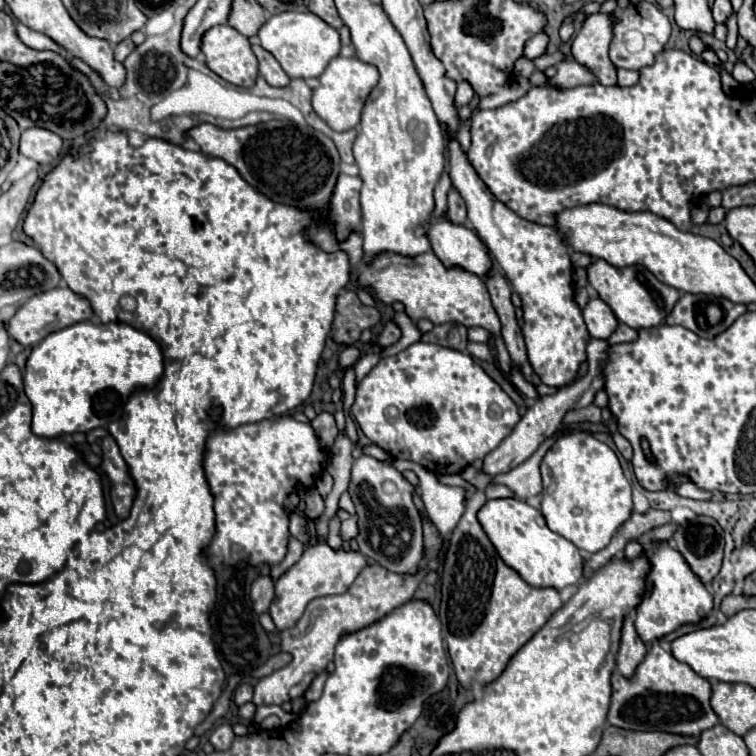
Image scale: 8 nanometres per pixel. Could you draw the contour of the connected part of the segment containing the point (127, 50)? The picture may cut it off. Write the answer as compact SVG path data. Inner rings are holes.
M125 38L121 44L115 46L115 58L117 58L119 62L123 62L123 60L133 52L133 48L135 48L133 40L131 40L131 38Z

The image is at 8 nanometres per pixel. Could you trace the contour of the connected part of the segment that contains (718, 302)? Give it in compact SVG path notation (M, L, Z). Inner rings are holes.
M683 294L665 318L665 324L679 324L701 338L713 338L725 332L743 312L745 304L733 304L725 298L705 294Z

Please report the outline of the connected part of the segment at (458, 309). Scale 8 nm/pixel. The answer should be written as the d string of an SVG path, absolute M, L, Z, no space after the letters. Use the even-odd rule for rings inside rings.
M315 226L309 228L309 238L319 244L325 252L335 252L335 250L345 250L349 254L351 264L359 264L361 276L359 282L361 286L371 286L377 294L377 298L385 304L393 304L393 302L403 302L405 304L405 312L409 314L409 318L413 322L427 318L433 324L445 324L445 322L459 322L467 328L473 326L481 326L485 330L489 330L493 334L493 338L497 340L497 360L501 370L509 376L509 368L511 368L511 358L509 352L501 340L501 322L499 316L491 304L489 292L485 282L479 276L473 276L471 272L453 266L447 268L435 254L433 250L429 250L427 254L415 256L415 258L405 258L399 254L379 254L375 258L375 262L371 266L363 264L363 248L361 248L361 236L359 234L351 234L343 244L337 242L333 230L329 226Z

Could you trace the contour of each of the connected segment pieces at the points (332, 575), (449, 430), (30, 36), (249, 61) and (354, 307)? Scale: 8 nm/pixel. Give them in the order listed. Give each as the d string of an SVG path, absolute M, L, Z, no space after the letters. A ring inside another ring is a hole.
M327 544L307 546L301 560L275 582L275 600L269 606L269 614L277 630L293 628L295 622L303 616L303 610L309 604L309 600L319 596L329 596L329 594L343 594L353 584L357 574L365 568L365 564L367 564L365 556L353 550L333 552Z
M415 342L395 356L381 358L379 364L357 384L351 412L363 434L373 444L381 446L391 458L417 462L433 474L457 474L473 460L483 460L511 434L521 418L517 404L469 354L425 342Z
M17 24L17 34L21 38L21 42L25 42L27 46L35 48L35 50L55 50L55 52L63 52L63 48L59 44L55 44L49 36L35 32L31 28L27 28L25 24Z
M215 26L205 32L203 46L205 64L223 80L251 88L257 80L257 58L251 44L231 26Z
M341 292L337 298L337 310L333 320L333 340L341 344L355 344L365 328L375 326L381 320L377 308L369 308L359 302L355 292Z

